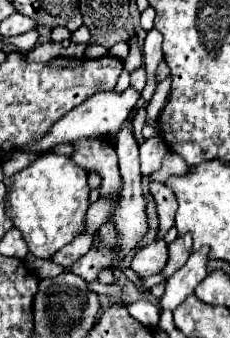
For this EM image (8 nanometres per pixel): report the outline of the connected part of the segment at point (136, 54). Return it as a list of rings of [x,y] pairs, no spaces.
[[[133,35],[131,37],[131,51],[129,51],[129,57],[125,59],[125,69],[129,71],[129,73],[133,73],[137,67],[141,67],[143,65],[143,57],[141,57],[141,51],[139,51],[139,45],[137,45],[137,37]]]

